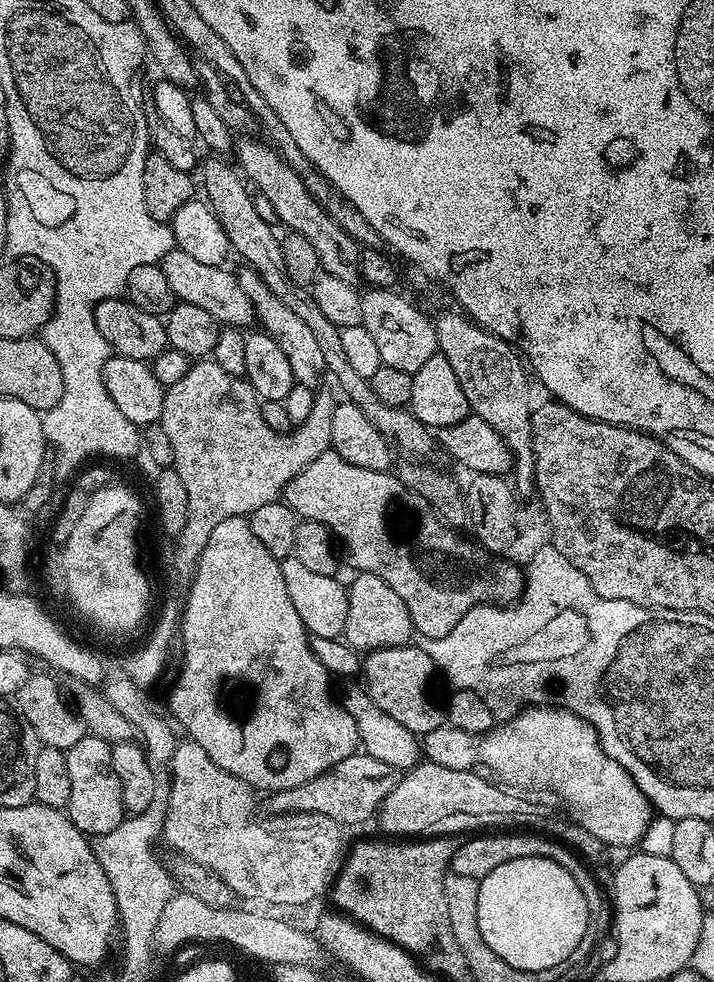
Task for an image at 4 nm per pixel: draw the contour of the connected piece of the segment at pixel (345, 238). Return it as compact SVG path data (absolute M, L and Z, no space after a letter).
M237 139L235 141L234 157L236 156L235 163L239 171L259 195L264 196L274 205L280 224L286 226L288 232L302 234L302 238L306 238L313 244L314 250L318 253L316 262L327 275L342 278L342 282L347 284L356 284L360 280L361 245L353 236L348 236L346 230L338 226L338 222L334 222L326 214L326 210L314 199L310 190L306 190L299 174L287 164L271 143L261 140Z

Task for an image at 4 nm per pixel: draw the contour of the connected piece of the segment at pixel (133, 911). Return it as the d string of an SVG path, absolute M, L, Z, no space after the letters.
M124 672L107 675L102 684L106 698L113 703L114 710L122 714L137 732L147 754L150 770L153 771L153 799L147 810L125 817L108 834L97 836L91 843L95 856L107 874L112 893L115 896L120 928L124 930L124 948L130 954L152 954L153 936L158 919L166 908L166 902L175 895L176 884L171 874L152 852L150 840L158 840L164 831L166 814L169 812L170 790L172 789L172 765L174 750L178 743L171 721L162 718L147 704L147 698Z

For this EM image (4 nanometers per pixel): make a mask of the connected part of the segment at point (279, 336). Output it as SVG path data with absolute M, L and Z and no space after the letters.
M244 266L241 269L236 272L236 281L238 286L242 286L246 298L250 298L252 307L256 310L259 327L267 332L270 338L274 338L274 342L278 342L279 348L282 349L282 354L286 354L290 361L290 370L294 370L296 383L313 390L319 389L320 379L325 378L326 371L322 346L318 346L314 330L310 330L310 326L306 326L306 322L302 322L302 318L298 318L298 314L294 314L294 310L290 310L290 306L286 306L286 302L282 302L282 298L278 298L274 290L270 290L270 286L266 286L266 282L256 273L255 268Z

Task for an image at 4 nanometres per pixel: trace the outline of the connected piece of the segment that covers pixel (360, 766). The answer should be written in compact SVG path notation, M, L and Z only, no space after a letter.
M353 754L338 762L328 771L302 782L302 786L294 786L279 792L280 800L292 800L292 812L309 812L310 814L326 814L326 818L334 818L334 822L351 826L360 824L377 815L380 803L390 794L397 782L393 769L378 762L378 758L370 758L363 754Z

